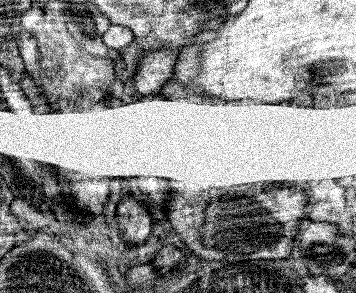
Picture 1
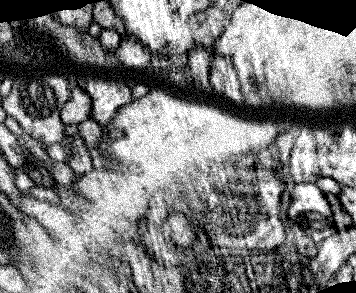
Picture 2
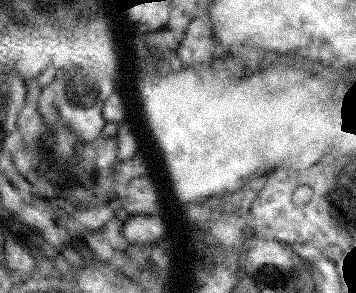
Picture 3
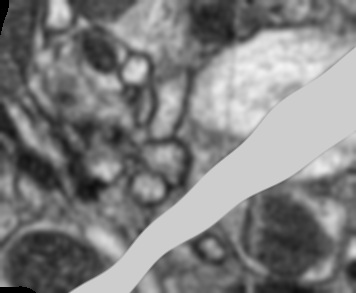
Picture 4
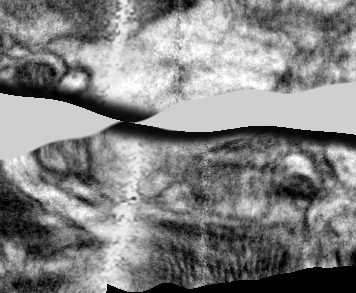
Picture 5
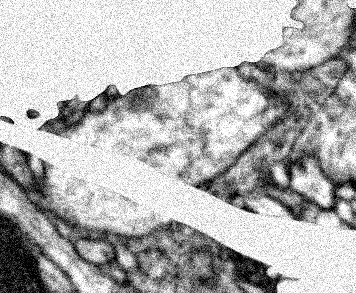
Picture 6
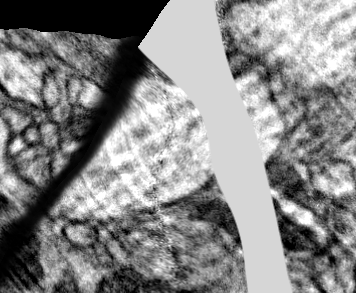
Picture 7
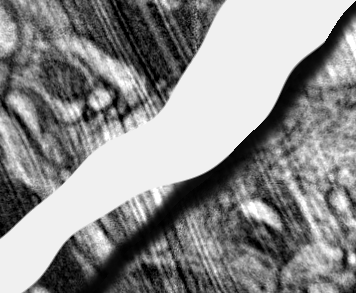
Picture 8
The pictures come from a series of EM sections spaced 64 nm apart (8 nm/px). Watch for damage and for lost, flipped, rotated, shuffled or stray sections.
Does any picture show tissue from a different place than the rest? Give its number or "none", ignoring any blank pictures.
none

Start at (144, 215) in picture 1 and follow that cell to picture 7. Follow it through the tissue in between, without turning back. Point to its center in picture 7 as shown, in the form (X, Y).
(80, 235)

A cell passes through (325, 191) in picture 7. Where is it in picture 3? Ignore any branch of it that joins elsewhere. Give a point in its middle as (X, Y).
(333, 292)

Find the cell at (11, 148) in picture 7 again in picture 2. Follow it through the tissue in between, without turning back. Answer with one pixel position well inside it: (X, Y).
(7, 143)

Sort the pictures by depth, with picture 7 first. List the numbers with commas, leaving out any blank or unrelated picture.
7, 6, 8, 5, 2, 3, 4, 1

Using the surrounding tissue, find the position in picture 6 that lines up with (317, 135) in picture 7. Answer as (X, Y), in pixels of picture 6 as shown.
(290, 111)

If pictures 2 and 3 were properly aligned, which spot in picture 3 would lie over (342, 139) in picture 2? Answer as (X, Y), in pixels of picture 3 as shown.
(308, 201)

